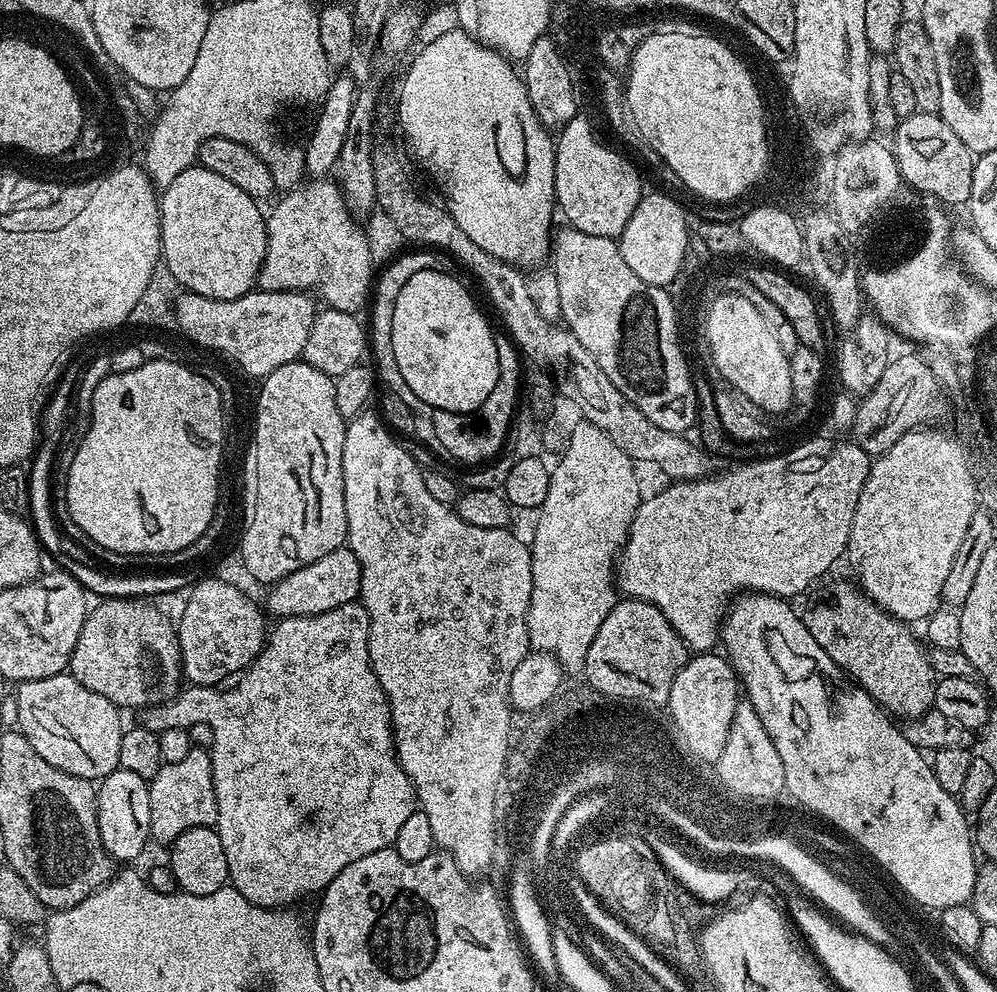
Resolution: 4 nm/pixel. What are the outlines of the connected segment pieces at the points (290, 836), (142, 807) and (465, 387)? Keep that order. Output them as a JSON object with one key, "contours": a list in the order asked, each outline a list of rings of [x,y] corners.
{"contours":[[[[357,602],[338,606],[338,610],[326,610],[326,614],[285,616],[277,619],[275,623],[267,633],[264,649],[256,655],[256,661],[244,669],[233,688],[225,687],[221,690],[216,686],[188,686],[166,702],[139,709],[134,720],[135,727],[145,728],[157,734],[165,734],[164,732],[170,731],[171,728],[188,728],[191,724],[208,724],[209,730],[212,731],[210,755],[213,765],[218,766],[218,814],[214,827],[218,838],[222,838],[222,850],[226,850],[228,878],[231,887],[236,888],[242,898],[260,908],[292,906],[295,900],[300,900],[311,892],[323,892],[331,880],[342,874],[346,866],[350,866],[350,862],[358,862],[358,858],[366,858],[366,854],[374,854],[374,850],[393,847],[398,838],[398,829],[418,808],[416,792],[412,788],[410,778],[396,760],[388,696],[382,690],[370,662],[368,615],[364,605]]],[[[119,767],[99,781],[96,790],[98,834],[102,834],[102,846],[112,855],[113,861],[136,862],[150,844],[150,790],[145,777]]],[[[427,268],[398,294],[392,319],[394,358],[406,386],[433,410],[476,412],[498,382],[497,333],[460,280]]]]}

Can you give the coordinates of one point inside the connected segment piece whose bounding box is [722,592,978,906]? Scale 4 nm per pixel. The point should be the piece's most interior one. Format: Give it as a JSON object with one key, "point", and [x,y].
{"point":[842,754]}

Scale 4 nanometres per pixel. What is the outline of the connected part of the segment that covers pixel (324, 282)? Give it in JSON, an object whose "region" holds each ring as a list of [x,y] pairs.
{"region":[[[312,178],[281,196],[266,216],[266,254],[256,288],[320,295],[327,307],[359,313],[374,288],[374,261],[367,231],[348,209],[339,183],[332,178]]]}

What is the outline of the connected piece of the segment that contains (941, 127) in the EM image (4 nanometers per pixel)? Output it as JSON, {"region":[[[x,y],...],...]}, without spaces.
{"region":[[[919,110],[911,116],[903,117],[897,123],[896,131],[891,133],[890,147],[896,156],[901,181],[912,188],[917,188],[925,197],[932,197],[944,206],[950,204],[967,205],[972,185],[972,165],[974,154],[946,126],[946,122],[935,112]]]}

